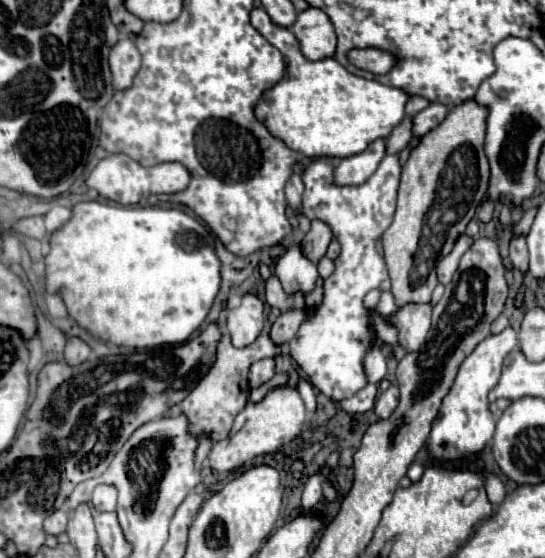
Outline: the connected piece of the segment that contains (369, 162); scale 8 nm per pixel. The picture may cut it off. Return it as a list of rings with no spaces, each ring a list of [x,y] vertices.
[[[379,139],[379,141],[371,143],[363,153],[341,159],[335,165],[335,173],[333,173],[335,185],[355,187],[355,185],[365,183],[375,173],[375,169],[379,167],[383,157],[385,157],[385,141]]]

